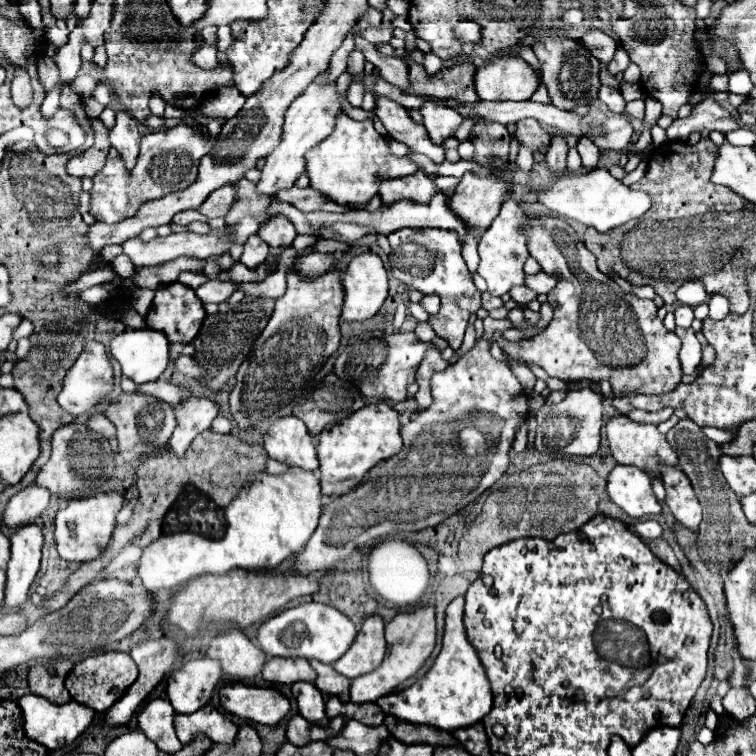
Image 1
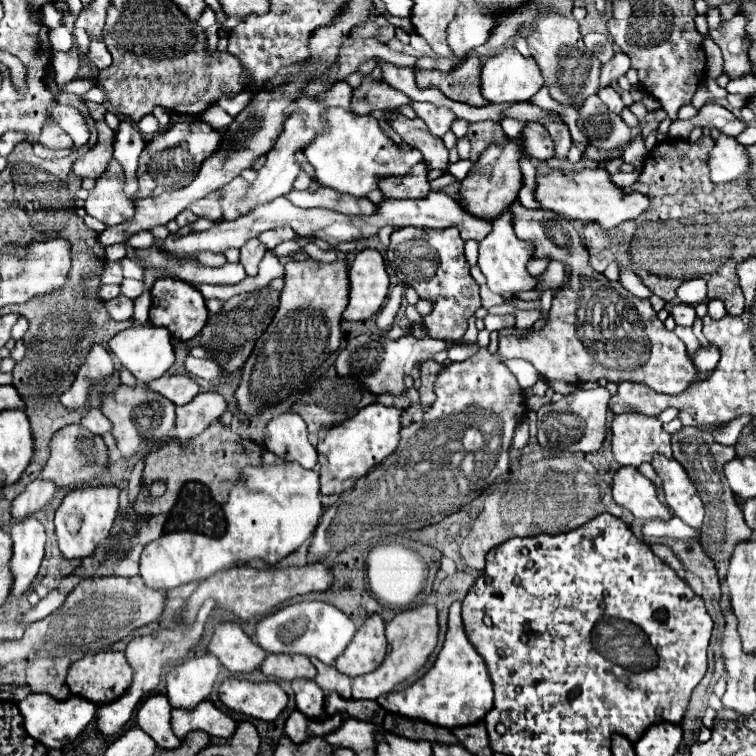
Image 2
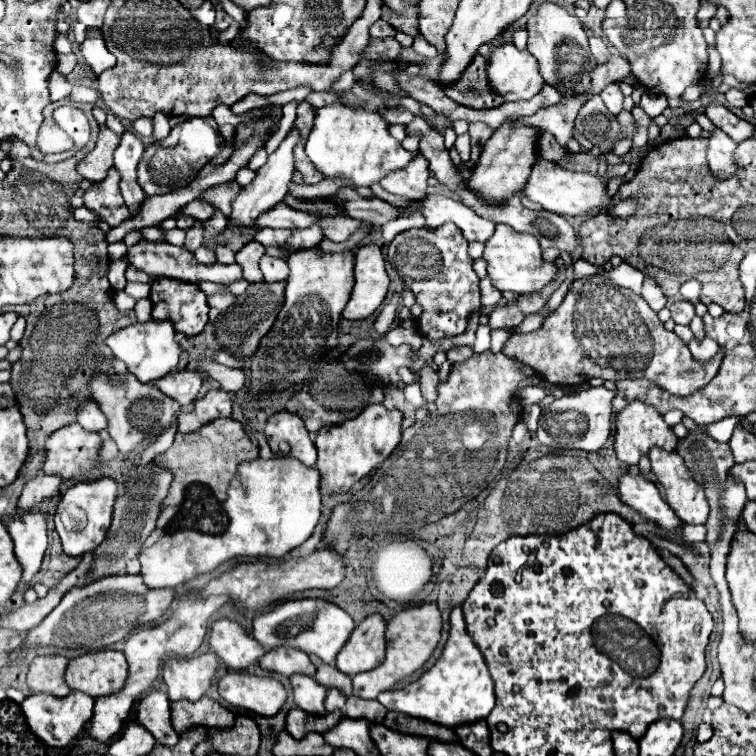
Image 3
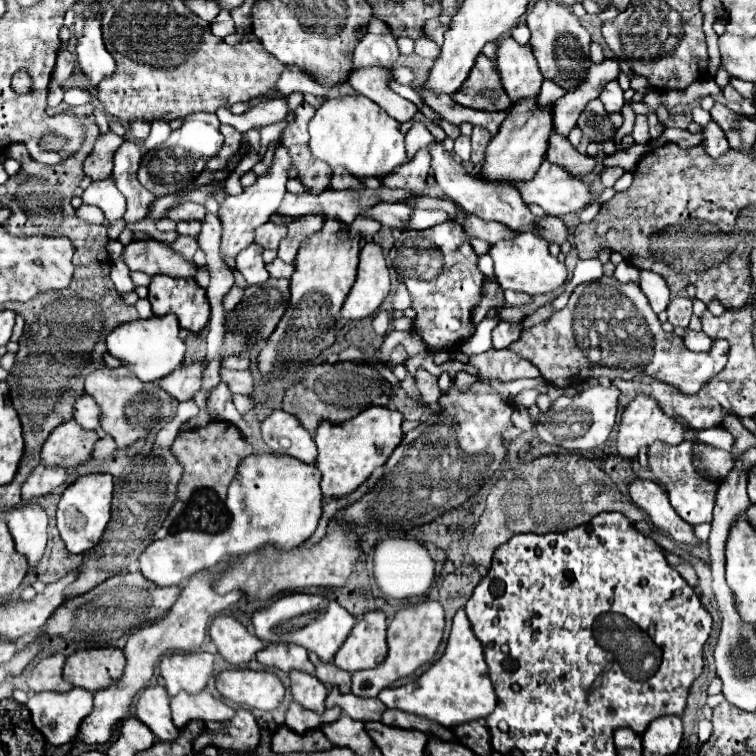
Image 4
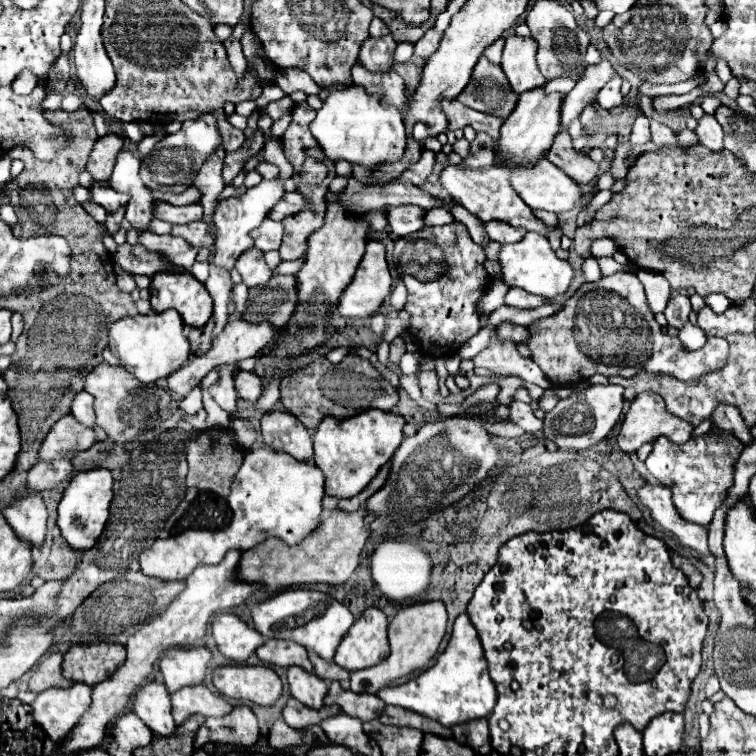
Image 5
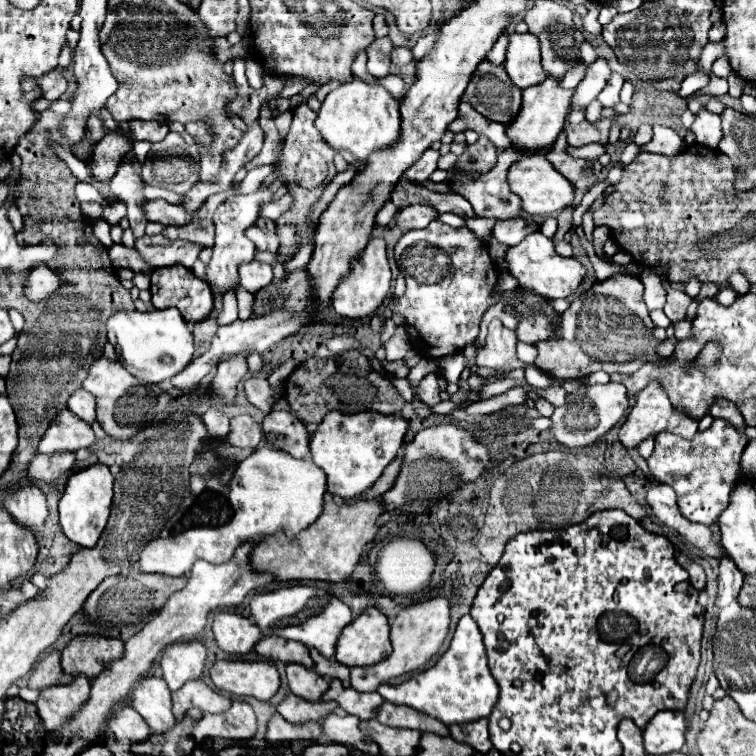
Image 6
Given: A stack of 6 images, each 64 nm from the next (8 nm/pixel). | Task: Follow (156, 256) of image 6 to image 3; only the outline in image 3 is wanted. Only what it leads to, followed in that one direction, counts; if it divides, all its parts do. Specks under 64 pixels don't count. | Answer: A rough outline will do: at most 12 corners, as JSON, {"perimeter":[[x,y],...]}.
{"perimeter":[[202,222],[186,232],[184,248],[194,250],[202,244]]}

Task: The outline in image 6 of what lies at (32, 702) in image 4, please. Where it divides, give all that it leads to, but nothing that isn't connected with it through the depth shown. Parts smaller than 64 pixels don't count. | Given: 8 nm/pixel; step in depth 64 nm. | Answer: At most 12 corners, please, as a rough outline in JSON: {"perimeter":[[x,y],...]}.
{"perimeter":[[90,680],[48,686],[36,702],[48,730],[66,724],[88,700]]}

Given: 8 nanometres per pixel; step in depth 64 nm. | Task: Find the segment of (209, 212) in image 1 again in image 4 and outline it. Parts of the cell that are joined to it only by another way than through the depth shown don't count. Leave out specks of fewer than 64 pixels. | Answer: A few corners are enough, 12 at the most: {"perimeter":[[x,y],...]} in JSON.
{"perimeter":[[176,204],[166,218],[174,222],[204,220],[202,204]]}

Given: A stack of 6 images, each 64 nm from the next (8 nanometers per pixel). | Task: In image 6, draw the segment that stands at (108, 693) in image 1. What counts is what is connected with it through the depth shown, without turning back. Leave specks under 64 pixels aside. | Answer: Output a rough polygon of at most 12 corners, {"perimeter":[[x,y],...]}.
{"perimeter":[[84,634],[62,650],[62,668],[94,678],[120,658],[120,638]]}

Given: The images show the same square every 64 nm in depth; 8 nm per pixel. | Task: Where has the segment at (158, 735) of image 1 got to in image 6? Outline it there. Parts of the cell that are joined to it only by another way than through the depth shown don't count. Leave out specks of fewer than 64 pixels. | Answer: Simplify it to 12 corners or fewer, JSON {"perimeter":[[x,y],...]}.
{"perimeter":[[142,678],[130,704],[154,732],[176,724],[164,678]]}

